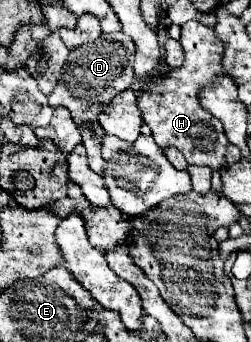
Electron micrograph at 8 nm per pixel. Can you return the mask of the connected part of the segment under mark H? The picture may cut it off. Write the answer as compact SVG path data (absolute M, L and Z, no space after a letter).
M189 21L181 27L181 45L185 49L185 63L181 69L171 69L163 75L163 81L149 83L143 87L143 93L137 97L139 111L143 121L151 127L155 143L159 147L177 147L191 165L207 165L213 171L219 171L225 161L225 149L229 145L223 123L207 113L199 103L199 93L203 87L213 85L219 77L229 77L223 67L225 45L215 35L211 27L205 27L197 21Z

